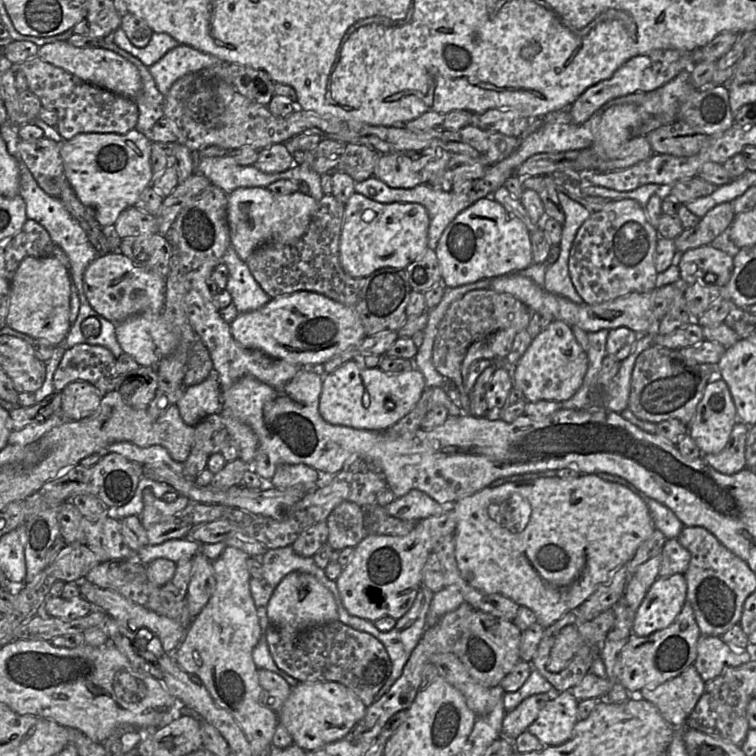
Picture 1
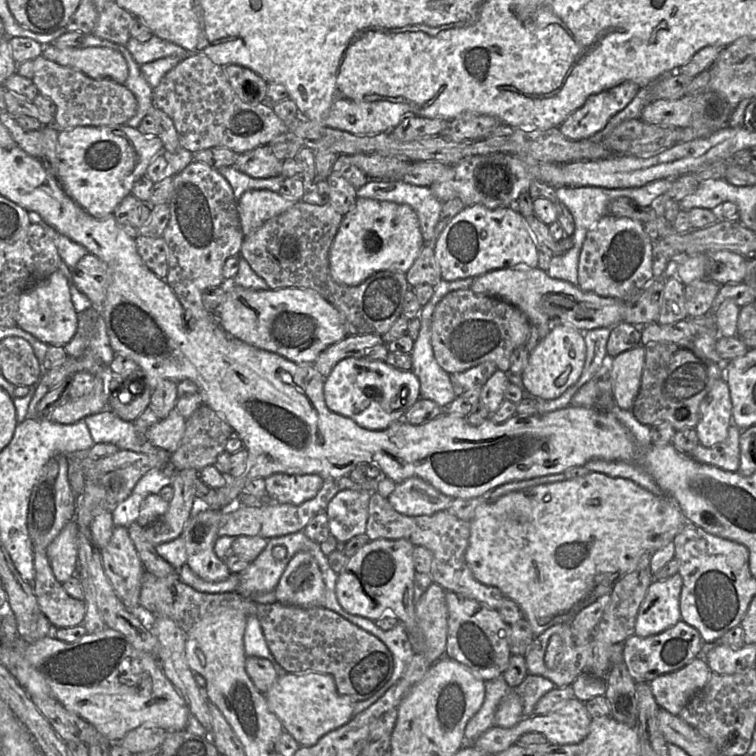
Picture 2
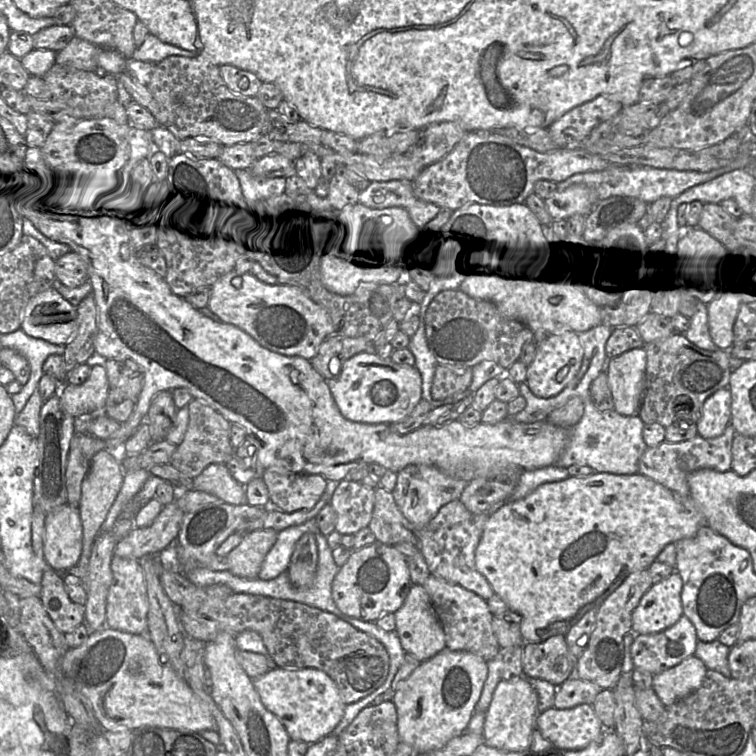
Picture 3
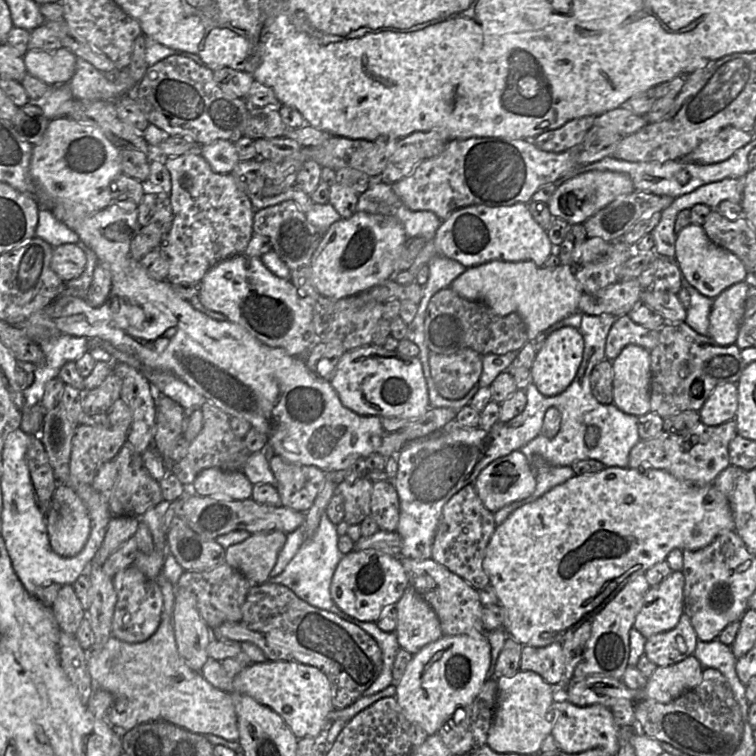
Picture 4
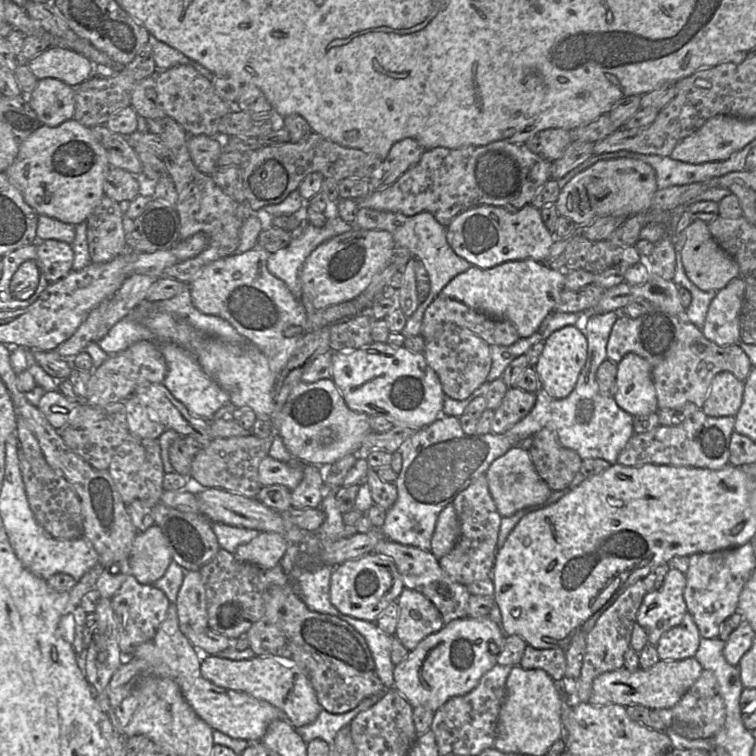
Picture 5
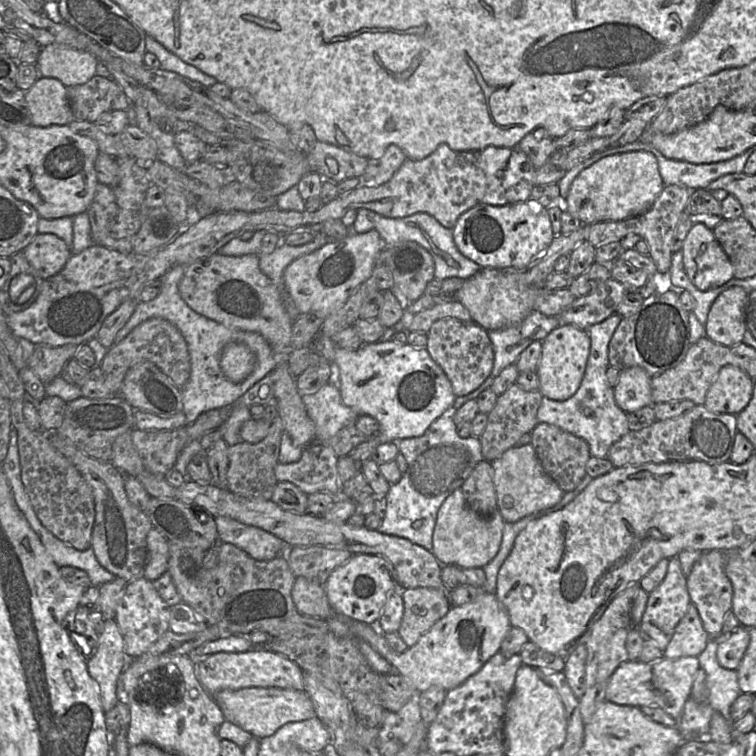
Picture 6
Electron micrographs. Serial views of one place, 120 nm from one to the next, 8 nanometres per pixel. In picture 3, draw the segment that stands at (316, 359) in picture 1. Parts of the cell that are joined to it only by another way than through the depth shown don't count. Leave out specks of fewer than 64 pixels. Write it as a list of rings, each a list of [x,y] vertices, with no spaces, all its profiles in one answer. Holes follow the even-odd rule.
[[[233,268],[212,286],[207,306],[220,321],[232,324],[270,351],[310,360],[330,332],[327,311],[298,288],[267,284],[249,273]]]

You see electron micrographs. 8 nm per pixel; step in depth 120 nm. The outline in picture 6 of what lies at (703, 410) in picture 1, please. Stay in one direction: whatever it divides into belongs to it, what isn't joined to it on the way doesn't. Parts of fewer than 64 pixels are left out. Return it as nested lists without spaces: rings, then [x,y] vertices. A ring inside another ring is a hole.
[[[726,365],[711,384],[704,405],[716,414],[738,415],[749,404],[753,387],[754,380],[743,370]]]

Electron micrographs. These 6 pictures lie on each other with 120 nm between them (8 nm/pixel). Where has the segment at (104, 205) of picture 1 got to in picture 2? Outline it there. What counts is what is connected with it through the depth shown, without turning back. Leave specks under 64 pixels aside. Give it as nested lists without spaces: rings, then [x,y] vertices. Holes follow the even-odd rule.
[[[124,125],[117,126],[77,126],[70,129],[59,130],[57,137],[57,157],[58,157],[58,183],[63,191],[82,209],[84,209],[91,216],[102,219],[114,213],[114,210],[123,200],[124,197],[131,193],[134,183],[143,175],[146,174],[148,165],[156,156],[163,155],[165,149],[162,141],[155,135],[144,135],[137,128],[132,128]]]

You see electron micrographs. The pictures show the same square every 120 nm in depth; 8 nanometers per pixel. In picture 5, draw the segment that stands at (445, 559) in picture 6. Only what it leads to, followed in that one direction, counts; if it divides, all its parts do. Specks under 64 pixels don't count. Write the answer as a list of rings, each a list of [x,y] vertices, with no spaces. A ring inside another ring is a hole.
[[[451,502],[439,513],[431,539],[431,553],[437,560],[453,549],[459,534],[459,521]]]

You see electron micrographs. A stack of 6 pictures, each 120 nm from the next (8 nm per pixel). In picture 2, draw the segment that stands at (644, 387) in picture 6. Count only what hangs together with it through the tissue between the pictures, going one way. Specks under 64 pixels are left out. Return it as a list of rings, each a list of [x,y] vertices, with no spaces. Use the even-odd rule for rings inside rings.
[[[639,344],[619,355],[609,358],[611,381],[616,404],[631,410],[640,390],[645,363],[645,346]]]

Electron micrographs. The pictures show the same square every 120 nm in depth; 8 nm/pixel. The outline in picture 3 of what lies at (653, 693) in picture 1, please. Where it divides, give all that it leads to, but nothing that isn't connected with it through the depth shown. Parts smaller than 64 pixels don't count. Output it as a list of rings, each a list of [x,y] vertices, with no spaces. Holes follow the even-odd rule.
[[[689,656],[679,664],[653,675],[652,689],[669,706],[697,690],[705,677],[707,667],[696,656]]]

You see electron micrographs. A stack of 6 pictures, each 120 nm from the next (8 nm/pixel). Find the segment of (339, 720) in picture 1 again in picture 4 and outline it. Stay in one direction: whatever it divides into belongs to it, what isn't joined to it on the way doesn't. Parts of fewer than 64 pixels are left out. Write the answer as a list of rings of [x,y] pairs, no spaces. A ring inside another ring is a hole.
[[[208,658],[201,674],[215,688],[245,694],[266,705],[282,717],[296,738],[322,738],[334,711],[331,687],[326,675],[318,668],[294,661],[266,661],[251,663],[234,677],[229,677],[221,661]]]

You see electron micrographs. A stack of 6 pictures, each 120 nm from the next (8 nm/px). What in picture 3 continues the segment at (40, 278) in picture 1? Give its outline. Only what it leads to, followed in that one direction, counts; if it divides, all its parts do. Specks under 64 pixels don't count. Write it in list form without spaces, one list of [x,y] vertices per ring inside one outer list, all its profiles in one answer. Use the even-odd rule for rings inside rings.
[[[51,287],[28,303],[22,330],[56,345],[66,345],[78,326],[77,308]]]

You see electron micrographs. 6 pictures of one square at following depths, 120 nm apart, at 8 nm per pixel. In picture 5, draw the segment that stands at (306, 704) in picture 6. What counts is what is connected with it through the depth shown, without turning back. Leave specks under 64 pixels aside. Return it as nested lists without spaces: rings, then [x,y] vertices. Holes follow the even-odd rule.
[[[171,603],[163,623],[155,636],[136,647],[132,657],[148,663],[148,675],[170,678],[180,687],[185,700],[196,714],[213,730],[225,735],[255,743],[265,734],[268,725],[277,719],[286,719],[284,713],[272,704],[244,692],[215,686],[201,675],[201,653],[185,638],[179,629],[176,604]]]

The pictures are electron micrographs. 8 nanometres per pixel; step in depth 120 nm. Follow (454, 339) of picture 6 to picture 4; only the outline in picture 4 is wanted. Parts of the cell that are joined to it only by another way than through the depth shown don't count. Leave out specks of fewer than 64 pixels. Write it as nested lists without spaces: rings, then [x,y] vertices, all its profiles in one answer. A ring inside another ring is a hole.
[[[465,348],[454,354],[430,353],[430,373],[438,393],[449,400],[459,400],[479,382],[482,355]]]

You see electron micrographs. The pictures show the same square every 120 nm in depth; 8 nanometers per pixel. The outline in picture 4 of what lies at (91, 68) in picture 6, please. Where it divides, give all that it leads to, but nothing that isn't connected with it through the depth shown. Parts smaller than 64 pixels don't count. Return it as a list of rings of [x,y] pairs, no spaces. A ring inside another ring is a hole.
[[[62,47],[54,50],[28,50],[23,57],[28,74],[49,86],[70,81],[75,73],[77,57]]]

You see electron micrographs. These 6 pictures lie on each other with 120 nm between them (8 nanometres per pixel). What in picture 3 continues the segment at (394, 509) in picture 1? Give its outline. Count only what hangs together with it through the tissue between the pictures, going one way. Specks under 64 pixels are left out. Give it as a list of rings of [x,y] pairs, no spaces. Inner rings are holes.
[[[411,464],[398,472],[392,494],[407,520],[416,528],[422,528],[436,516],[443,505],[459,499],[467,485],[467,481],[452,478],[435,466]]]

